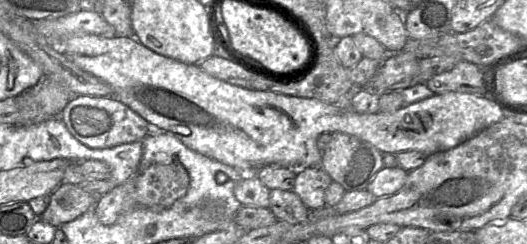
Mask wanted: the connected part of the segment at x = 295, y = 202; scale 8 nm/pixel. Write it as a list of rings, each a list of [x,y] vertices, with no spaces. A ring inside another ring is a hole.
[[[272,189],[269,199],[269,209],[279,220],[300,224],[309,216],[310,209],[293,190]]]

